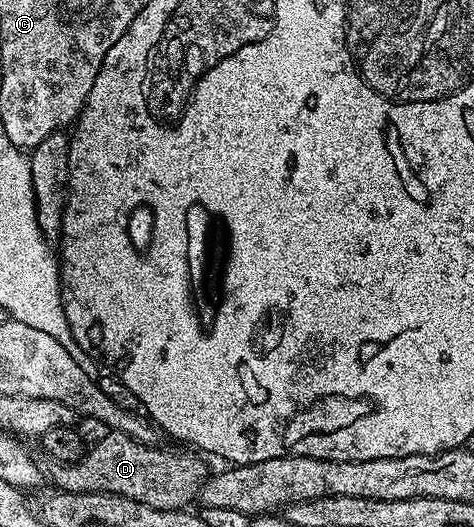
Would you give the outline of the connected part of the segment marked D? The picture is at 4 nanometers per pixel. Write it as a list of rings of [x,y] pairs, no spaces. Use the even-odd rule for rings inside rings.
[[[109,431],[107,437],[103,437],[103,441],[92,444],[86,450],[85,454],[81,456],[79,461],[74,463],[58,463],[52,469],[53,471],[53,487],[63,490],[70,491],[78,495],[79,493],[87,493],[88,491],[98,491],[99,493],[115,493],[116,495],[122,495],[123,497],[131,497],[131,501],[139,501],[143,505],[151,505],[151,509],[167,509],[168,511],[180,511],[182,509],[188,508],[190,506],[189,502],[192,499],[196,500],[201,493],[201,487],[204,485],[207,478],[207,470],[205,471],[206,460],[202,458],[196,450],[193,449],[177,449],[181,451],[172,451],[169,447],[161,447],[162,445],[154,445],[152,443],[140,443],[135,441],[131,437],[127,437],[121,431]]]

